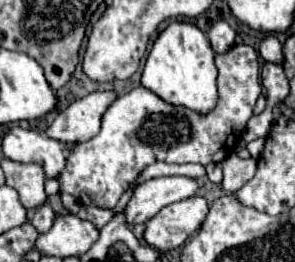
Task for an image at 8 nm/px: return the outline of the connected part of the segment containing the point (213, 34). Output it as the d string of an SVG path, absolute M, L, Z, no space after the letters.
M218 21L208 31L208 39L212 43L214 53L220 55L220 53L226 53L228 49L232 49L232 45L236 43L236 31L226 21Z

